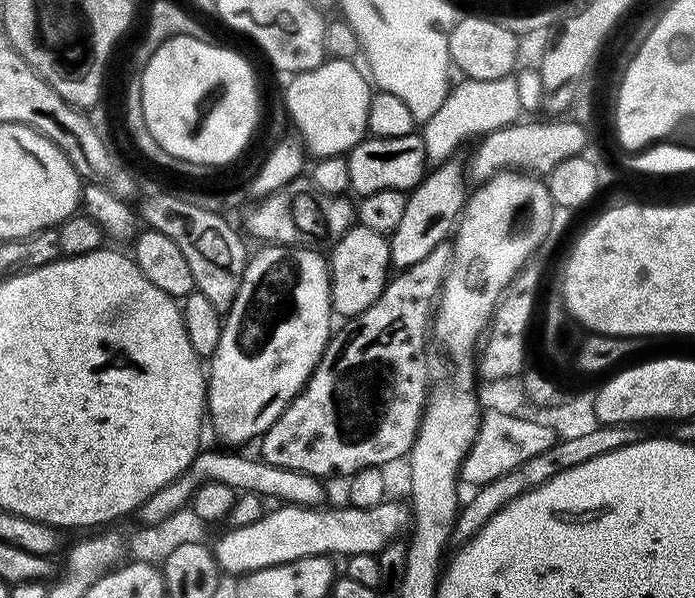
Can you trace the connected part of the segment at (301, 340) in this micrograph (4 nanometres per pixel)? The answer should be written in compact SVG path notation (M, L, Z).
M264 244L260 246L257 252L253 251L249 255L245 266L244 273L240 279L238 286L238 294L234 298L234 302L227 308L226 315L223 317L224 329L222 330L222 338L218 338L218 350L214 350L214 354L210 357L210 364L206 372L206 416L212 420L212 428L216 431L216 436L221 440L224 446L240 446L236 444L248 444L259 441L266 430L270 430L270 426L274 426L274 422L278 422L281 414L288 409L288 404L300 393L304 383L312 376L312 371L316 368L316 364L320 361L320 355L323 354L324 348L328 345L328 341L332 339L334 331L334 313L332 311L332 277L328 271L328 261L322 255L319 256L316 248L301 248L290 244Z

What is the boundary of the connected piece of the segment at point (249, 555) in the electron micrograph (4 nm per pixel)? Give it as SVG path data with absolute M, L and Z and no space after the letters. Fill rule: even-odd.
M385 499L383 503L360 509L351 506L328 508L317 506L304 508L300 504L281 503L276 509L265 511L258 522L250 526L229 527L228 533L214 544L216 561L221 573L239 578L245 572L262 570L266 566L278 566L294 562L298 558L331 556L347 558L354 554L377 554L409 527L410 512L396 500Z

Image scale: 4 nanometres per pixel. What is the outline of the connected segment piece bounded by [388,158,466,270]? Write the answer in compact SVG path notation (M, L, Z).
M451 158L435 165L424 179L407 193L406 210L402 213L398 226L394 226L388 236L393 269L409 268L414 266L414 262L422 262L422 258L426 258L426 254L430 254L434 246L445 243L453 235L466 203L466 168L457 160Z

